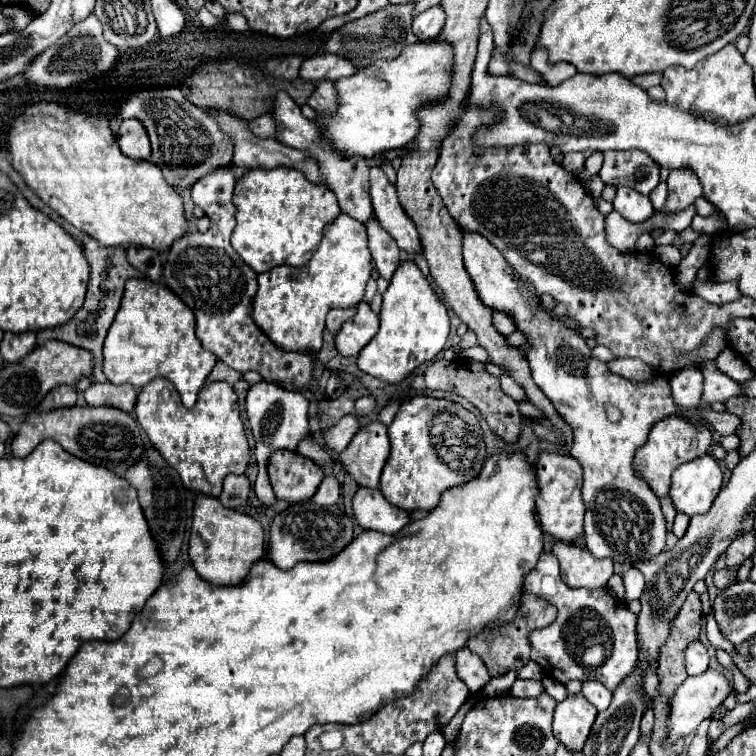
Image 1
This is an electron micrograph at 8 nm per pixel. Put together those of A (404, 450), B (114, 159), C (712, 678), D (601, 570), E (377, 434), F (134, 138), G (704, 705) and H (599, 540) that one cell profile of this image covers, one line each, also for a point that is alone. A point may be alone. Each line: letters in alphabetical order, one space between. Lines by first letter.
A
B
C G
D
E
F
H

